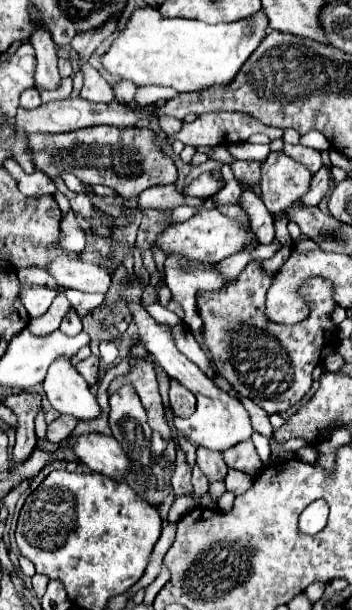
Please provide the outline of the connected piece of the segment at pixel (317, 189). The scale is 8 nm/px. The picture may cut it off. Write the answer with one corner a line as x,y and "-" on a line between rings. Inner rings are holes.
322,167
322,169
314,175
314,179
312,179
312,189
310,189
310,193
304,195
304,199
300,199
298,203
302,203
302,205
318,205
320,199
328,193
328,189
330,189
330,169

